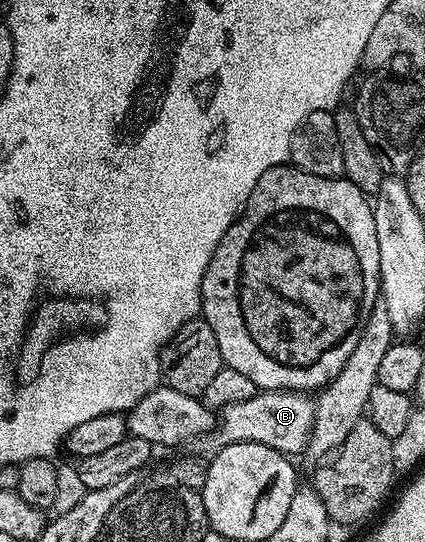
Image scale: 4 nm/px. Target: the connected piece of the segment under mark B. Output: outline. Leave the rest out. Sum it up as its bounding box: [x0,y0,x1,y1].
[204,388,315,454]

